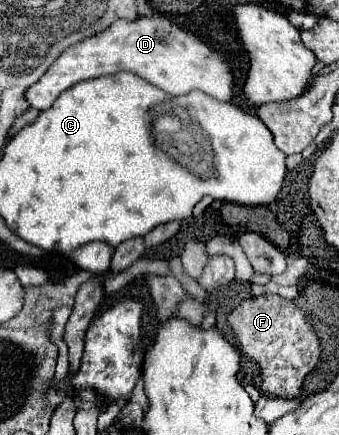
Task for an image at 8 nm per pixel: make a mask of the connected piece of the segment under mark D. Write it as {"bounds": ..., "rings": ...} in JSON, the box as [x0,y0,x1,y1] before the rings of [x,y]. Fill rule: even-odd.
{"bounds":[27,16,233,110],"rings":[[[143,16],[137,20],[115,20],[107,30],[67,48],[51,64],[43,78],[27,90],[27,100],[33,108],[47,110],[63,90],[75,86],[77,82],[109,76],[121,70],[135,72],[173,96],[201,90],[221,102],[229,102],[233,98],[233,70],[225,62],[223,54],[207,46],[195,32],[175,26],[163,16]]]}

